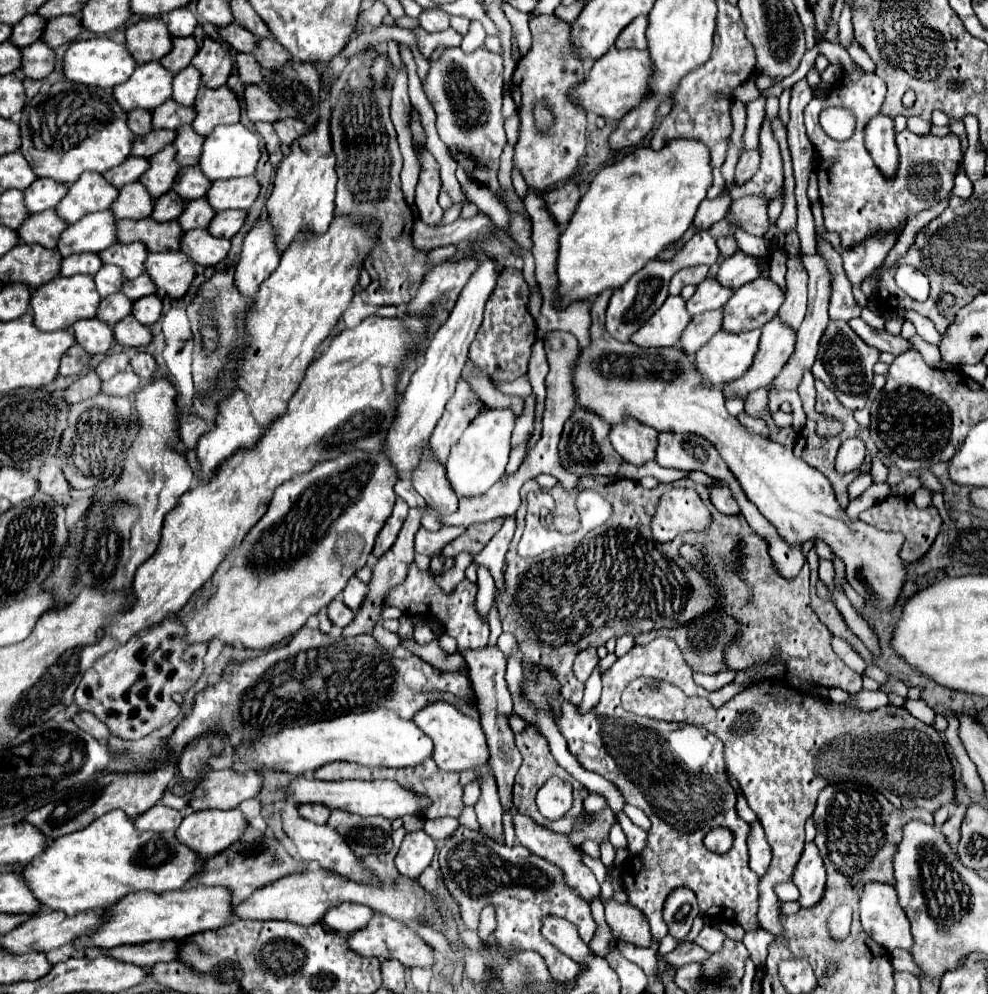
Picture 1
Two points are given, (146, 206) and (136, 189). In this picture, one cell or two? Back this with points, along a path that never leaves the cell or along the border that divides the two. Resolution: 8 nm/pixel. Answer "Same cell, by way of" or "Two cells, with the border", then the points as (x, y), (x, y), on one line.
Same cell, by way of (140, 198)

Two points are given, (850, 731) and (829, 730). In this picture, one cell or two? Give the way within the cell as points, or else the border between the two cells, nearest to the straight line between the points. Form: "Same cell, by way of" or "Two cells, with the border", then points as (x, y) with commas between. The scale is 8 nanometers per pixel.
Same cell, by way of (839, 730)

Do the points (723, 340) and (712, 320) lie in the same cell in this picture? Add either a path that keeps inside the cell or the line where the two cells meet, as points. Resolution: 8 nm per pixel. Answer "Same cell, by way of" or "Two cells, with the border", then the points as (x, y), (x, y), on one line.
Two cells, with the border (693, 357), (723, 328)

